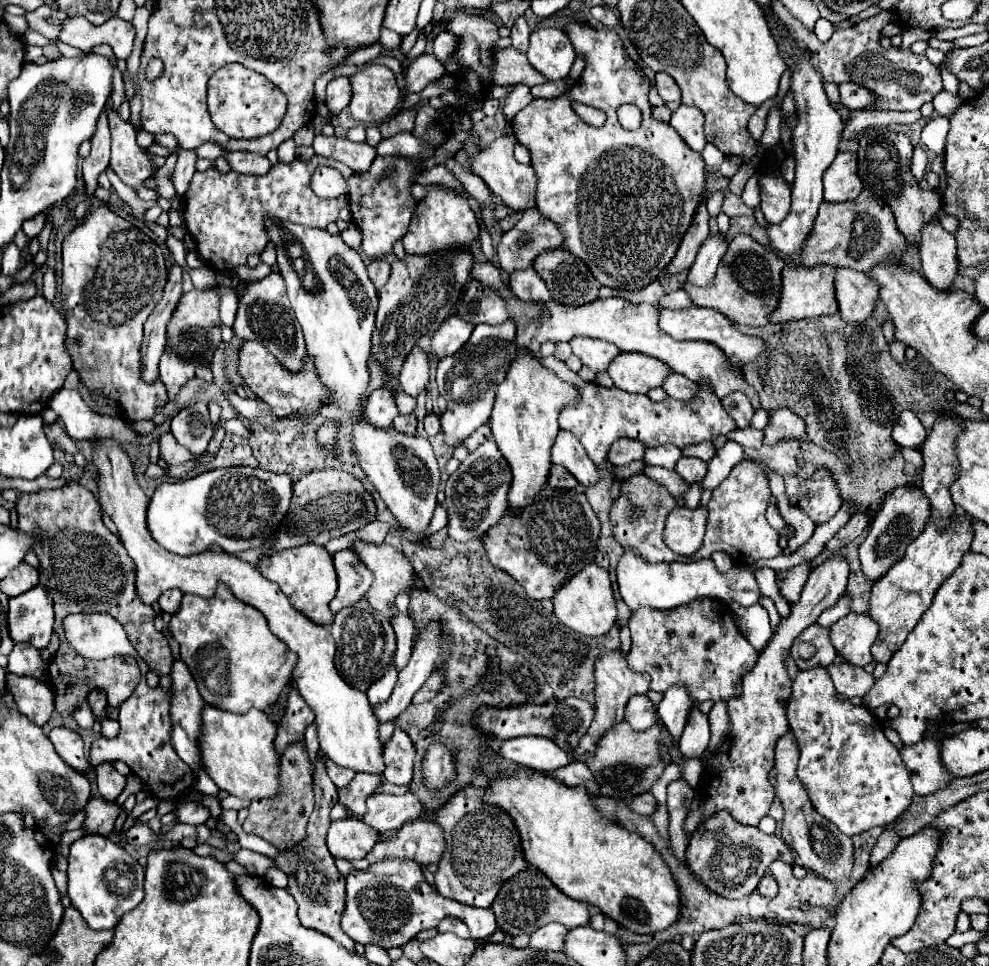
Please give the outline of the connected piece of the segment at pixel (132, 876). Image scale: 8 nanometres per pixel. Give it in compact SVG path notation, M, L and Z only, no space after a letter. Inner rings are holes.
M84 835L70 845L68 897L90 929L112 929L124 913L132 911L144 899L144 869L112 839Z

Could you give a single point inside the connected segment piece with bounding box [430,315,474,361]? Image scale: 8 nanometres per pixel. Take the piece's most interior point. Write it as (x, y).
(453, 334)

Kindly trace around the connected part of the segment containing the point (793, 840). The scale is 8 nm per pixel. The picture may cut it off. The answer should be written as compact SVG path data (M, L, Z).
M788 731L776 741L774 749L774 769L776 769L776 797L782 801L784 819L782 819L782 837L786 845L802 859L806 867L816 871L818 875L832 879L832 881L846 881L852 863L854 863L854 849L852 839L844 833L836 831L836 825L828 823L810 803L804 787L796 779L796 761L798 761L798 745L794 741L794 733Z

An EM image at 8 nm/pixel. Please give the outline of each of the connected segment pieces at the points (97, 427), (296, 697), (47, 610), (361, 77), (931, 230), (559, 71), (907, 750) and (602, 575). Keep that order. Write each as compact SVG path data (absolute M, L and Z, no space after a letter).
M60 389L60 393L56 393L50 399L50 409L58 413L66 433L72 439L94 439L98 435L104 435L104 437L118 437L122 439L124 445L138 443L138 435L132 431L128 423L124 423L118 417L94 413L84 403L84 399L76 389L74 391Z
M292 685L288 691L288 697L286 697L286 709L284 709L284 715L278 723L278 733L274 739L276 751L282 755L282 751L288 745L304 741L304 731L312 721L314 721L312 709L304 703L298 689Z
M44 587L34 589L8 599L8 633L18 643L30 643L36 649L44 649L50 643L54 625L52 599Z
M366 65L350 77L352 101L350 113L360 123L386 121L400 101L400 89L394 73L386 65Z
M930 219L928 223L924 223L920 233L918 255L922 261L924 277L938 289L950 289L958 273L954 235L946 233L938 219Z
M562 29L534 31L526 55L530 65L548 81L564 79L576 59L574 47Z
M922 739L914 745L904 745L900 757L910 773L916 795L928 795L938 787L948 785L950 775L940 767L940 745L934 739Z
M588 563L580 573L566 581L564 587L560 587L552 597L552 603L556 619L580 635L600 637L608 633L610 627L616 623L616 601L612 595L608 571L596 563Z

